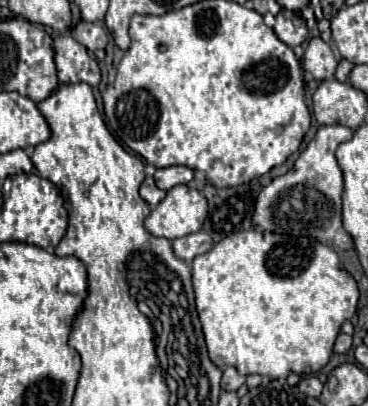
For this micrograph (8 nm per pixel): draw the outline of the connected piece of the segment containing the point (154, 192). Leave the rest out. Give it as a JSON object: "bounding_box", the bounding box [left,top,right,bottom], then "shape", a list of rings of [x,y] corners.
{"bounding_box":[139,177,165,207],"shape":[[[145,177],[145,181],[141,183],[141,189],[139,189],[139,195],[149,203],[149,207],[155,207],[163,197],[165,197],[165,191],[161,191],[153,177]]]}

